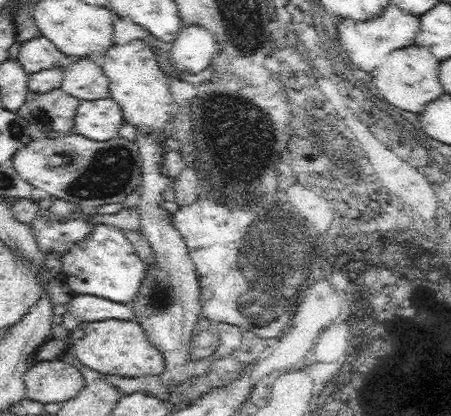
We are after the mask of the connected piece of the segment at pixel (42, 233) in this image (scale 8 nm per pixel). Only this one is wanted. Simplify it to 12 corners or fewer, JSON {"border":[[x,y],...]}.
{"border":[[41,194],[30,229],[59,256],[95,224],[72,201]]}

